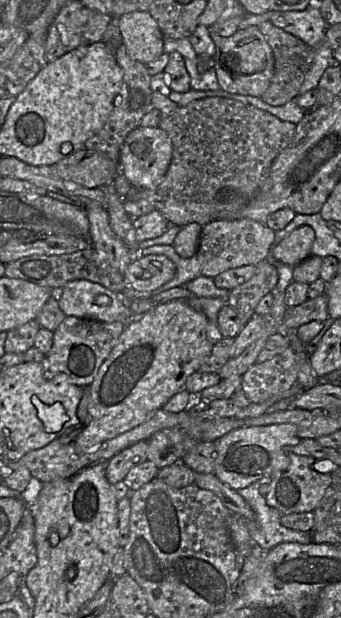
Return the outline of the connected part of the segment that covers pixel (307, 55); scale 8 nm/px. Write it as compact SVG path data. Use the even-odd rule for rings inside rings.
M270 20L260 23L258 28L271 47L274 56L274 75L261 99L269 105L282 106L300 94L300 88L314 60L315 51L301 39L274 26Z

